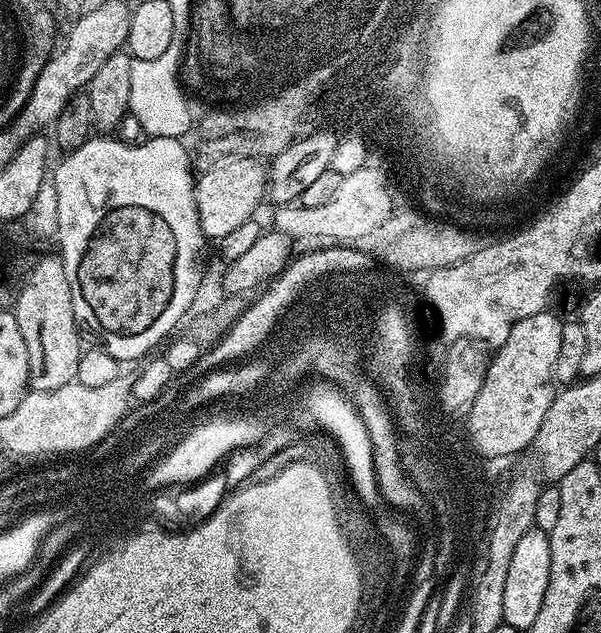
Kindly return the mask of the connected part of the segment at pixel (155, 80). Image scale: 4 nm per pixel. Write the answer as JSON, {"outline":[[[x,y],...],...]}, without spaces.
{"outline":[[[170,40],[170,48],[155,60],[134,64],[130,68],[130,104],[128,109],[142,124],[148,138],[179,138],[186,119],[193,107],[188,103],[181,79],[181,59],[185,54],[186,42]]]}

